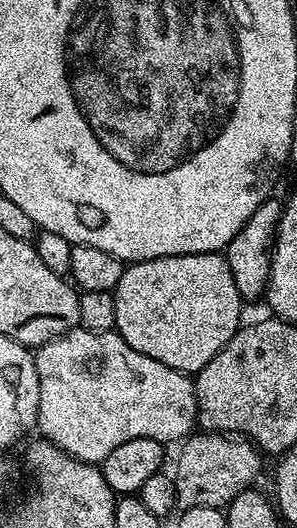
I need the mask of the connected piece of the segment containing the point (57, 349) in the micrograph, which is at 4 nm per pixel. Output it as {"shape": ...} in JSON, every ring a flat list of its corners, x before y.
{"shape":[[68,331,60,339,38,348,34,356,39,382,38,434,57,444,74,459,99,465,109,453,113,453,113,449,117,449,117,445,133,441,133,437,149,437,171,445,174,439,186,440,196,430,199,406,192,376,137,353,137,349,133,349,118,333]]}

